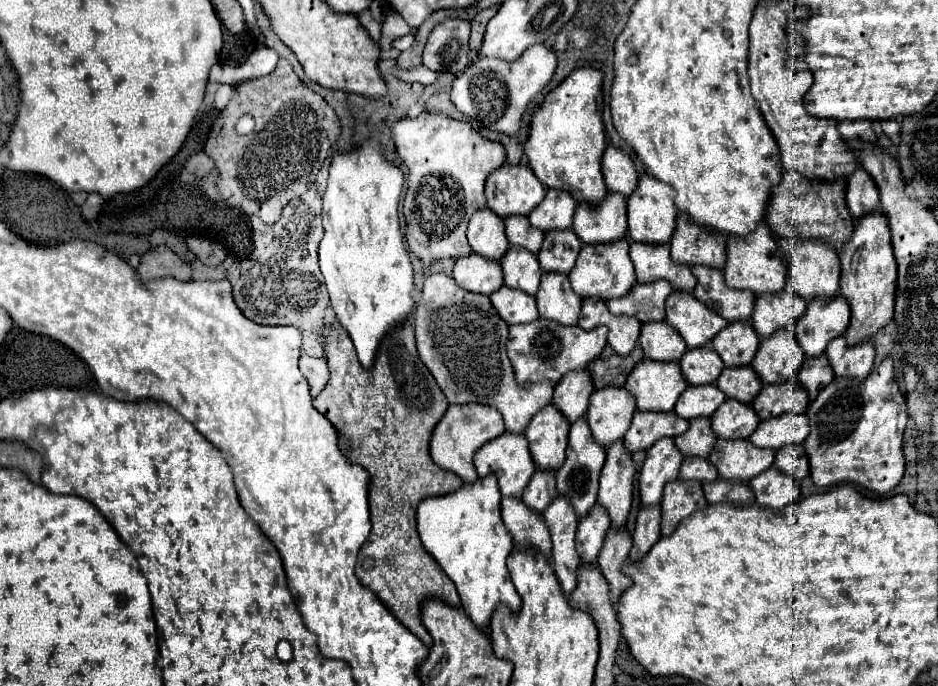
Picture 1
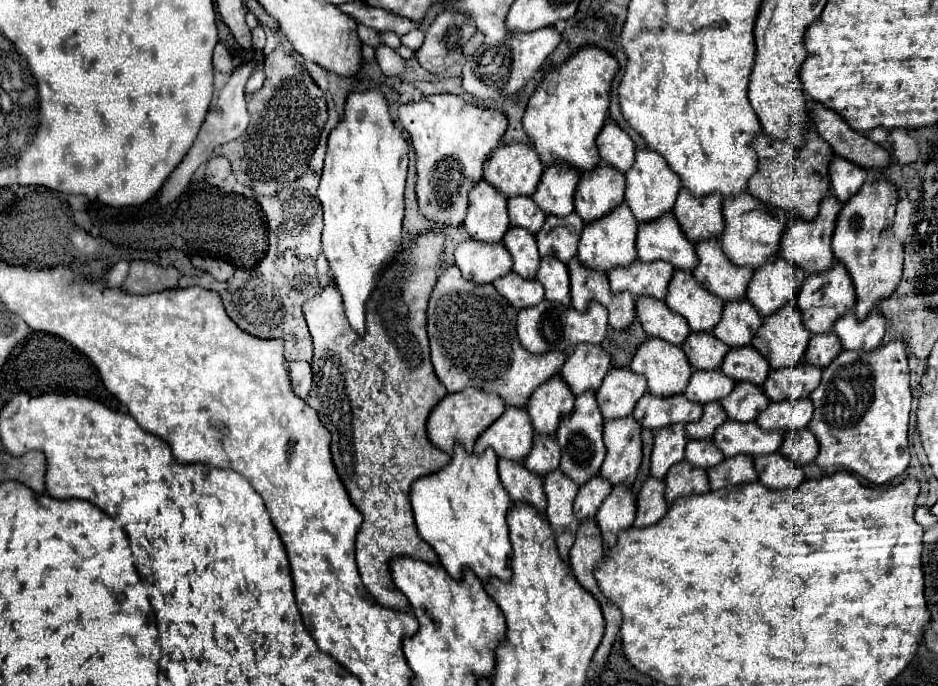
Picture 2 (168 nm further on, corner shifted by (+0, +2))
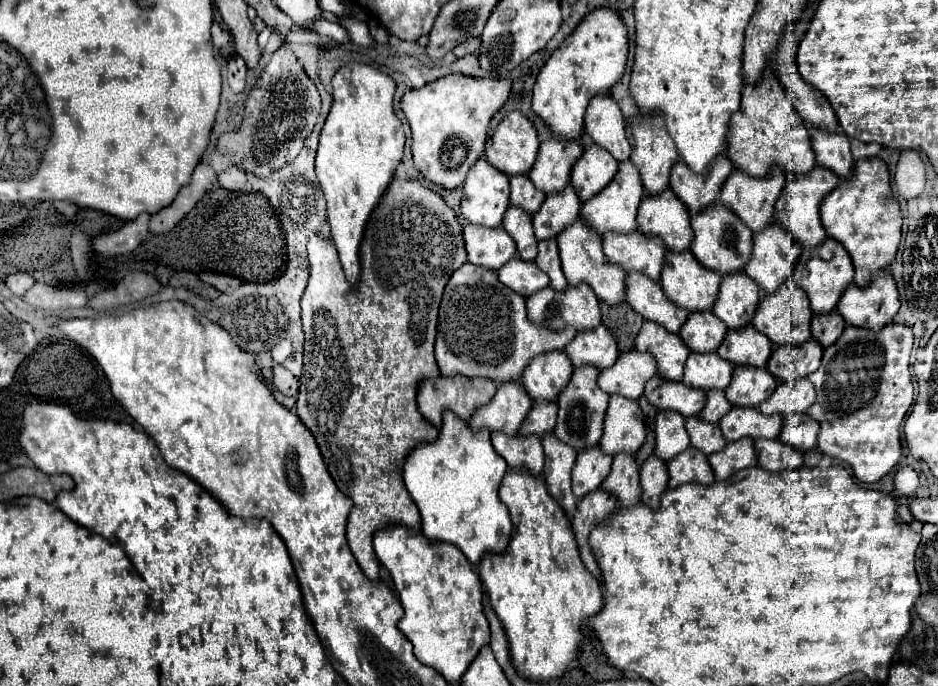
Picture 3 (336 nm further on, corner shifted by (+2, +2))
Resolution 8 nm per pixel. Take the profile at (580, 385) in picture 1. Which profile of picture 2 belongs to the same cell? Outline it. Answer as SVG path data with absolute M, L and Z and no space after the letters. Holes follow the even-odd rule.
M579 347L579 351L567 357L559 375L577 397L587 391L597 391L607 371L609 355L601 347Z

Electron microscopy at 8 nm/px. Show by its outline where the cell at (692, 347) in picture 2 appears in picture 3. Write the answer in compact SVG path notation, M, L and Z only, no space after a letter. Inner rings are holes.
M691 311L691 315L679 331L679 337L691 351L711 353L717 351L725 333L725 323L721 323L721 319L713 315L713 311Z

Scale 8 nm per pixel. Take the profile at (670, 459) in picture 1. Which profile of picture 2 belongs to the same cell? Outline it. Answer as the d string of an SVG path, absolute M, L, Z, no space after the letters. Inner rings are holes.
M683 423L663 427L655 433L653 453L651 453L651 477L665 479L671 465L683 461L687 437L683 431Z

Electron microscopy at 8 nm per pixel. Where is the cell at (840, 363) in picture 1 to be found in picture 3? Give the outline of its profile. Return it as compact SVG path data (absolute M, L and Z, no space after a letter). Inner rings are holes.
M881 269L871 277L873 279L865 287L849 283L849 291L845 291L837 303L837 311L847 325L865 325L879 331L885 323L893 321L901 301L897 283L887 269Z

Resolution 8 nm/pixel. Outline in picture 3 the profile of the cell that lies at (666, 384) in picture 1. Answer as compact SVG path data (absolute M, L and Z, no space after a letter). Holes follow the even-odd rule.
M645 321L641 331L637 333L635 347L639 351L647 351L655 355L661 377L671 379L671 381L681 381L689 347L681 341L677 333L669 333L659 323Z

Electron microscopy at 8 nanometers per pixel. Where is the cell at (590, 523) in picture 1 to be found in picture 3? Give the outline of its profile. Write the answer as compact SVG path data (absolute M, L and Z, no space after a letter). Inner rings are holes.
M599 445L589 447L587 451L577 451L577 461L573 467L573 493L575 497L583 497L601 487L603 479L611 471L611 461L607 453Z

